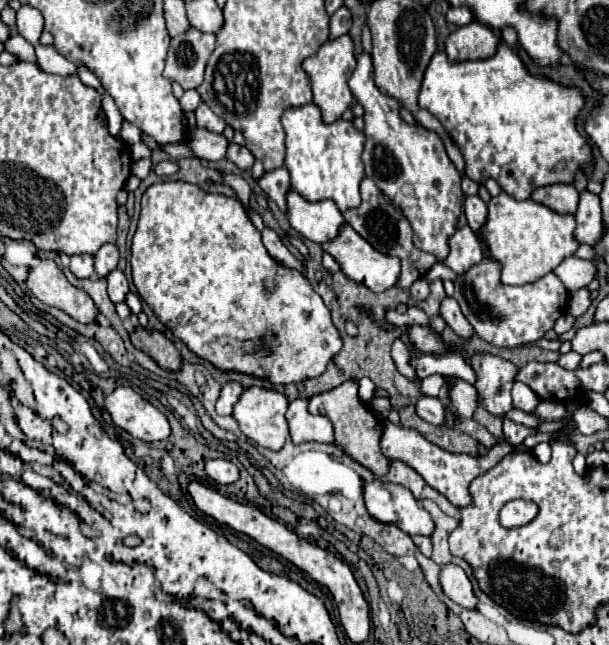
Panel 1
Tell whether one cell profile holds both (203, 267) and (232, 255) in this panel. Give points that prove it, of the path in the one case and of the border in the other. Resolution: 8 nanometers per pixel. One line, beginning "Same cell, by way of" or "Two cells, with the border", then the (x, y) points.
Same cell, by way of (218, 259)

